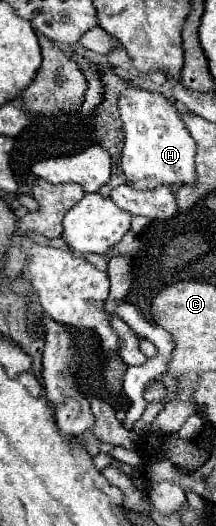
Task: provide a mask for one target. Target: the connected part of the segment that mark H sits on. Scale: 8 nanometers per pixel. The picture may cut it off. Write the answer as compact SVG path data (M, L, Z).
M126 86L118 98L118 112L124 126L124 150L122 150L122 172L136 190L152 190L160 184L192 184L196 176L194 158L196 142L192 140L178 104L160 92Z

